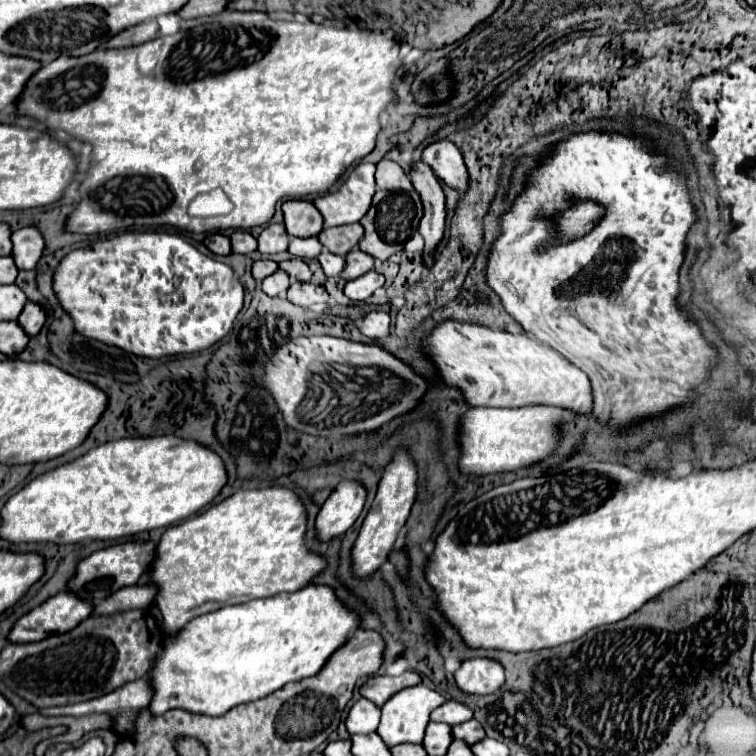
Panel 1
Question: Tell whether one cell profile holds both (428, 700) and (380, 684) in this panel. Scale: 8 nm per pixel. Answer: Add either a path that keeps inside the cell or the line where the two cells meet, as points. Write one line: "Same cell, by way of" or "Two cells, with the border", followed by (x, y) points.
Two cells, with the border (381, 708), (391, 697), (395, 696), (395, 693), (398, 693), (399, 691), (406, 689), (407, 687), (414, 687), (415, 685), (422, 684)

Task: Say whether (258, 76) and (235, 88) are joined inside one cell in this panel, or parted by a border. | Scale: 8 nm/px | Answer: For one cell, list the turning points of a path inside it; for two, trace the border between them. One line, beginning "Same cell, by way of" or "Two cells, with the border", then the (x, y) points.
Same cell, by way of (247, 79)

